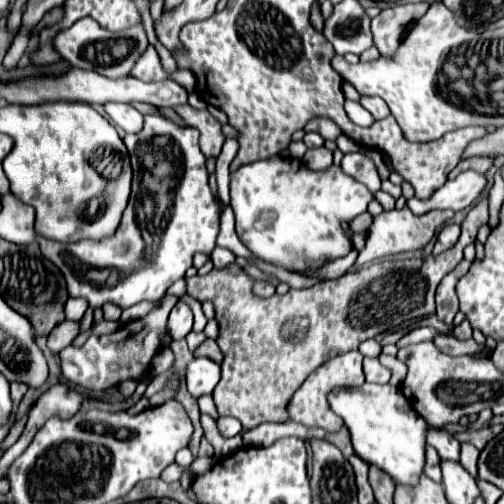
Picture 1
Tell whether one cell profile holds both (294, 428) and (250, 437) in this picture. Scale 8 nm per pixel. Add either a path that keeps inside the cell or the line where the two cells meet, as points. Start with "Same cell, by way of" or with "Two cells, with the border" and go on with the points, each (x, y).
Same cell, by way of (273, 427)

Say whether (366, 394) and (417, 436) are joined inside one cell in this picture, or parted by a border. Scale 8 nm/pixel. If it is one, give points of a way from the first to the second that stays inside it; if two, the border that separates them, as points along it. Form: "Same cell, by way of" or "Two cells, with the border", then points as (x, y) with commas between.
Same cell, by way of (386, 421)

